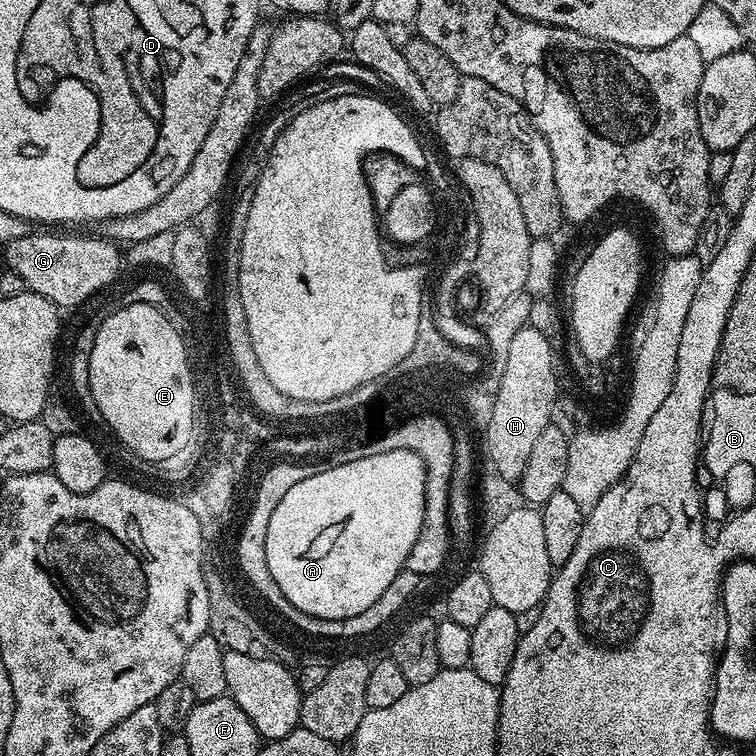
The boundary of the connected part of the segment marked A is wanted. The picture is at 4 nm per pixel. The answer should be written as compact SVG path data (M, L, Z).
M400 448L392 449L388 453L374 454L372 457L348 460L345 465L336 466L332 470L322 470L313 477L305 478L296 485L290 486L290 490L271 515L270 524L266 530L266 562L269 563L274 582L278 582L279 589L289 602L308 615L328 620L353 618L356 614L368 610L374 602L378 602L382 598L383 591L394 582L396 576L399 576L407 565L411 548L415 540L421 536L424 524L425 475L426 465L420 455L415 450Z

